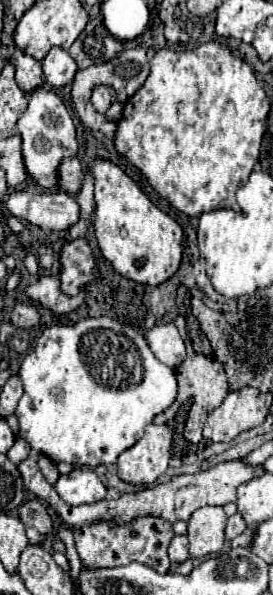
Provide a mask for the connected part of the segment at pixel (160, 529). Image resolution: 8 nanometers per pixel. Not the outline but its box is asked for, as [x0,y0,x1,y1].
[73,517,175,573]

